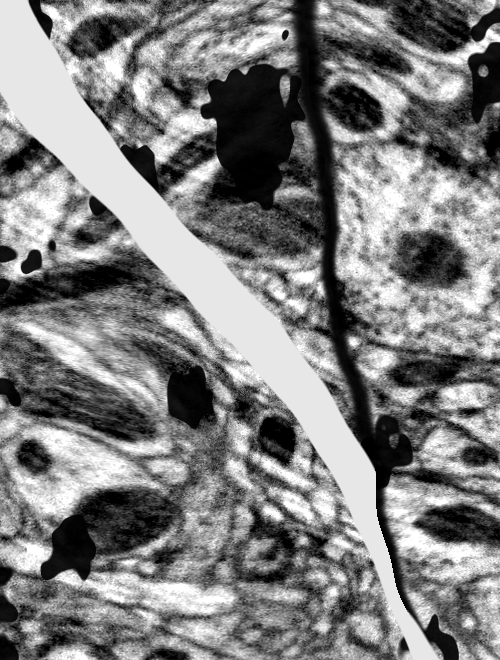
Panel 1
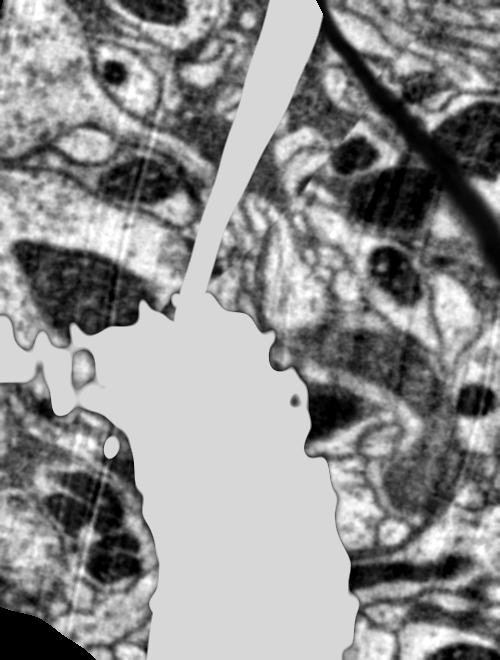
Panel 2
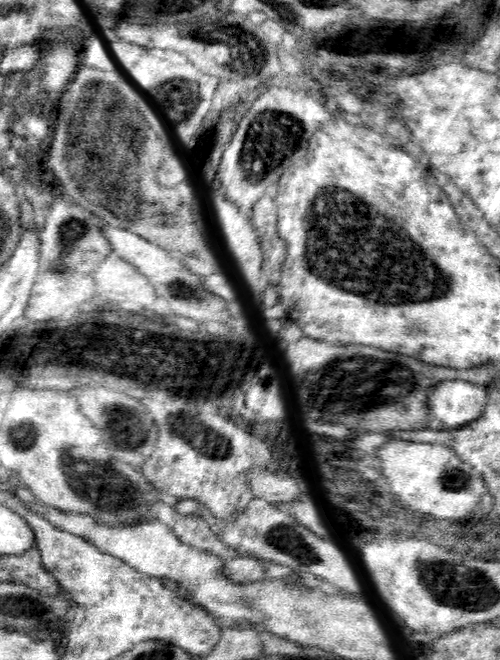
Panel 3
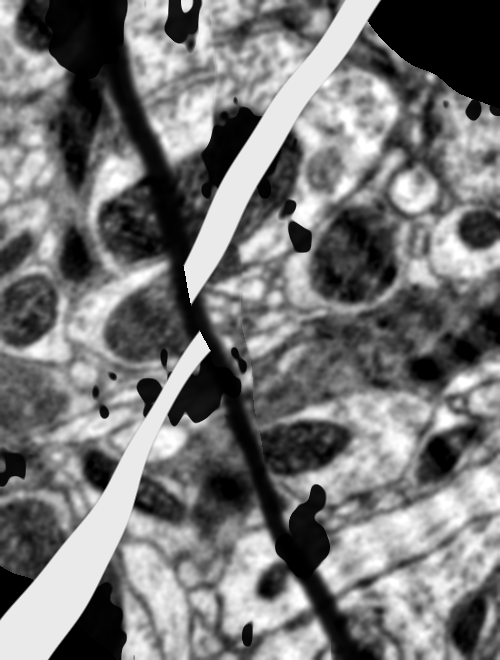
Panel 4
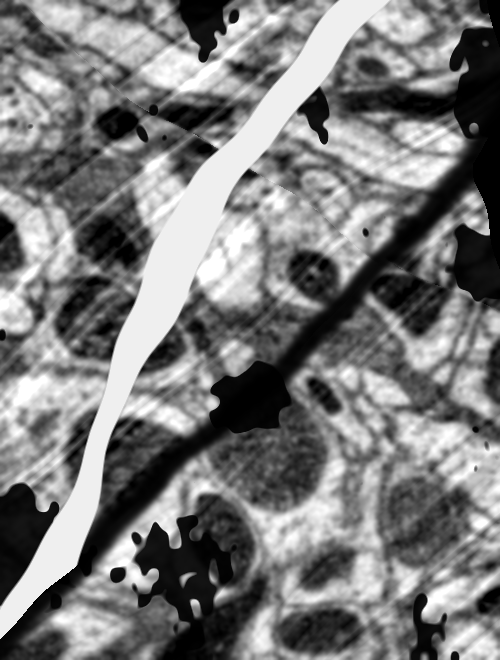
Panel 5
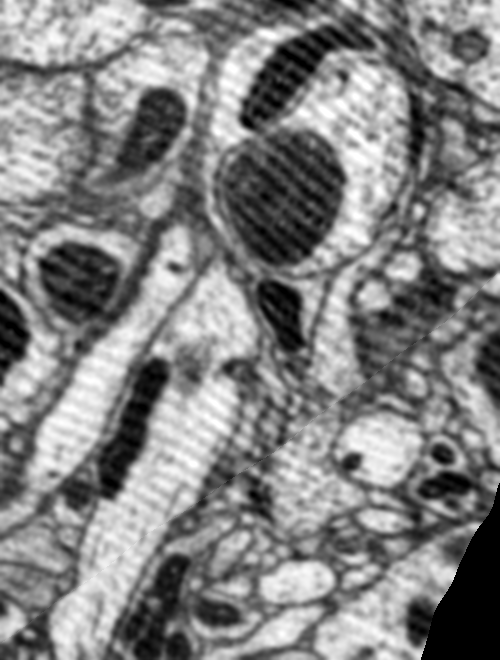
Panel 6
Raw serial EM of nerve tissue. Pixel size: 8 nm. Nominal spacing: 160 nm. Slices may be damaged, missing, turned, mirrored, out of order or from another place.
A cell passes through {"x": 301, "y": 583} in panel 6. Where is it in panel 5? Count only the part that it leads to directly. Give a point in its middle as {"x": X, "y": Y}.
{"x": 434, "y": 137}

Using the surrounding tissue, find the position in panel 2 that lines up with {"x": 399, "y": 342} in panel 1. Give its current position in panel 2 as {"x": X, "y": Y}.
{"x": 133, "y": 217}

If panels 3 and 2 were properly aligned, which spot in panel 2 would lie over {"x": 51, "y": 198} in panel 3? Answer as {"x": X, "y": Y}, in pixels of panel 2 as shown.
{"x": 496, "y": 432}

